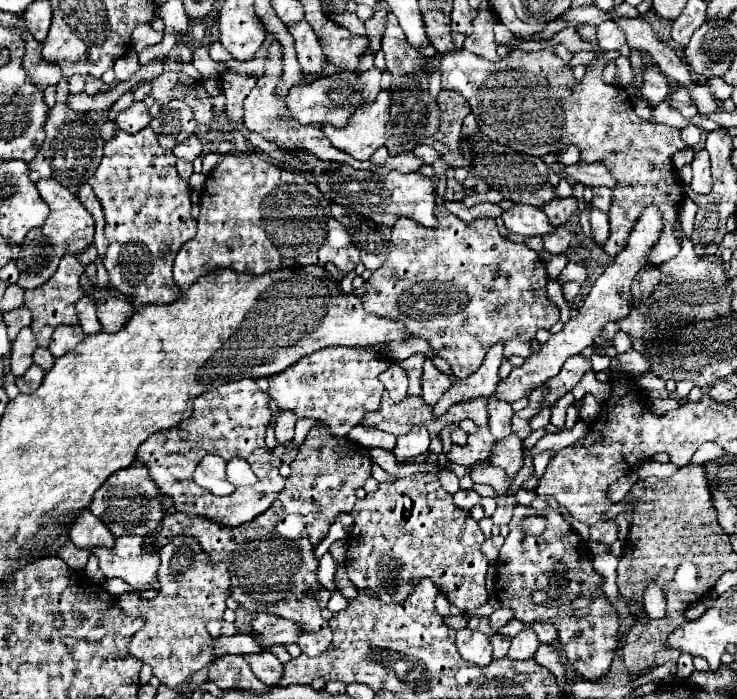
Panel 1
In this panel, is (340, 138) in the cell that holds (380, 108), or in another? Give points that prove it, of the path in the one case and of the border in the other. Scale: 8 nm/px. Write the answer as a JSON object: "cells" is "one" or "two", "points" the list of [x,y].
{"cells":"one","points":[[370,120]]}

